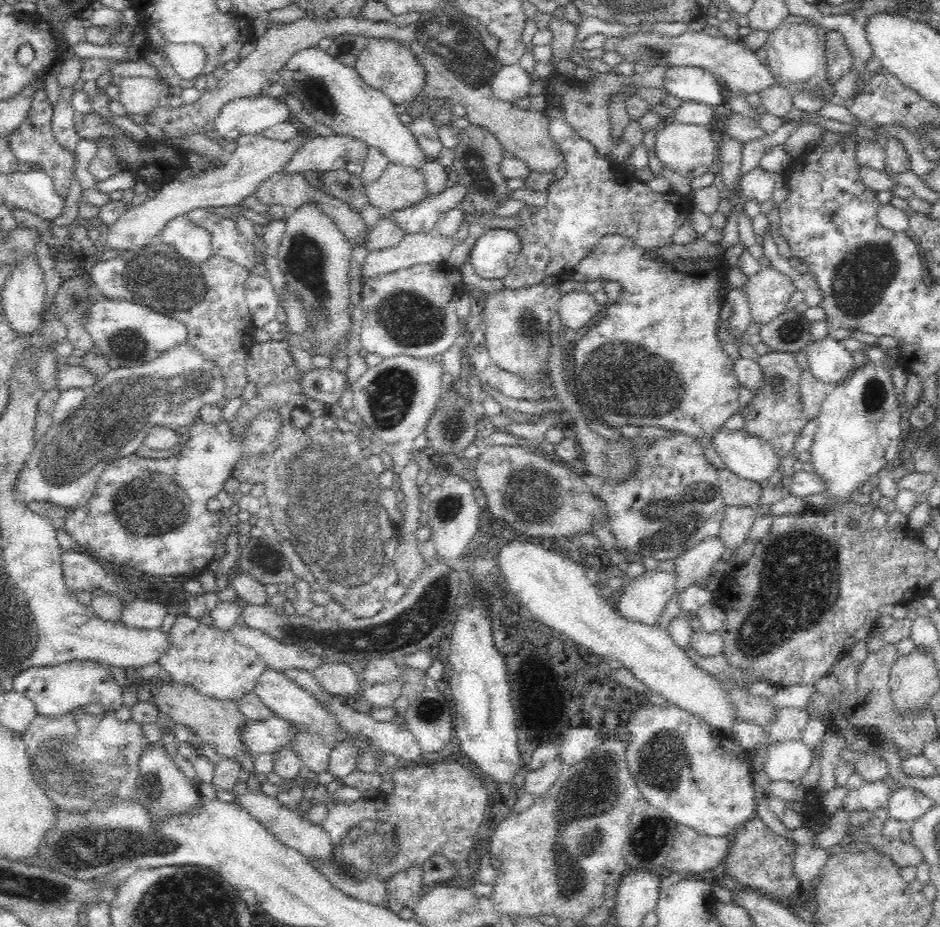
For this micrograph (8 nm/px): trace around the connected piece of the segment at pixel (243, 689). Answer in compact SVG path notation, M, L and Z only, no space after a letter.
M187 614L174 619L169 633L172 646L157 663L172 680L192 685L204 695L236 701L253 690L256 680L267 669L263 657L239 644L232 633L205 626Z

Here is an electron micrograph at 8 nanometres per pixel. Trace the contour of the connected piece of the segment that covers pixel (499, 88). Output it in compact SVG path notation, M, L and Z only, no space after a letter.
M519 64L502 65L490 81L492 95L502 102L513 103L529 96L532 78Z

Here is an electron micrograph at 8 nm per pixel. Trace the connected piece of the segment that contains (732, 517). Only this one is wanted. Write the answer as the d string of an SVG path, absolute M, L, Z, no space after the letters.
M728 507L719 530L718 539L726 549L727 562L732 561L734 551L746 540L746 534L757 514L750 507Z

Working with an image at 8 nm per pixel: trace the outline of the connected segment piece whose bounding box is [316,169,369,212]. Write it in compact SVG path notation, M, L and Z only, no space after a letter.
M344 169L317 174L316 187L322 192L348 203L348 206L358 212L369 204L361 177L354 176Z

